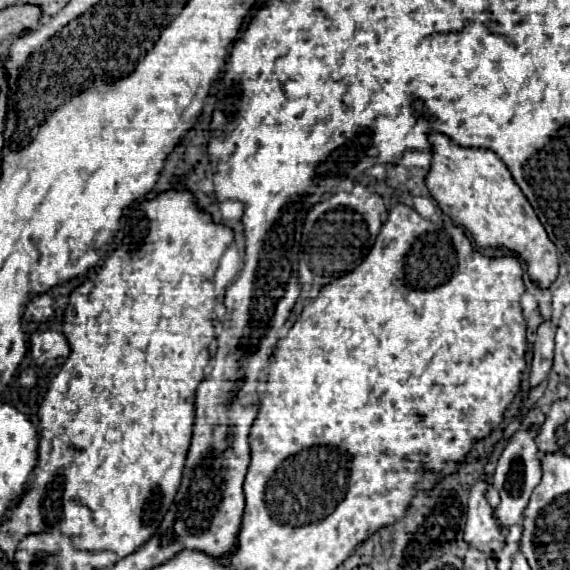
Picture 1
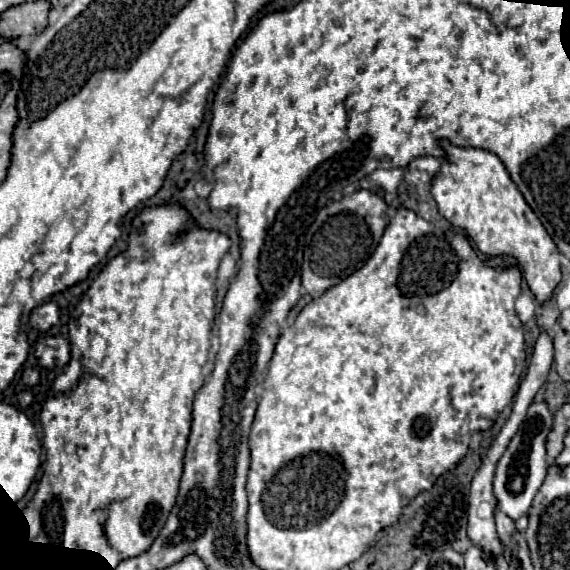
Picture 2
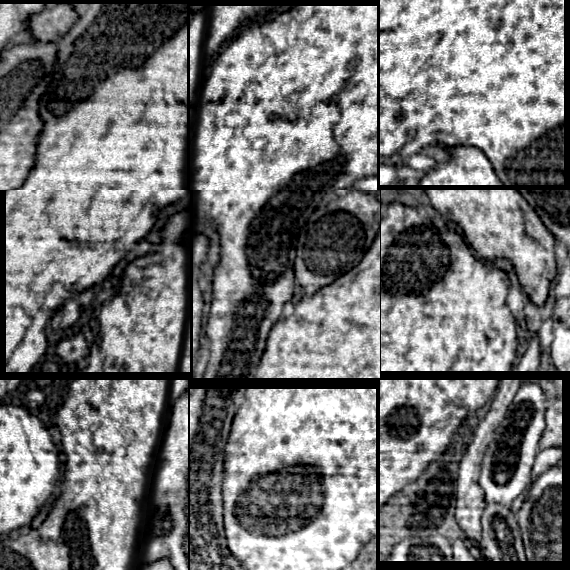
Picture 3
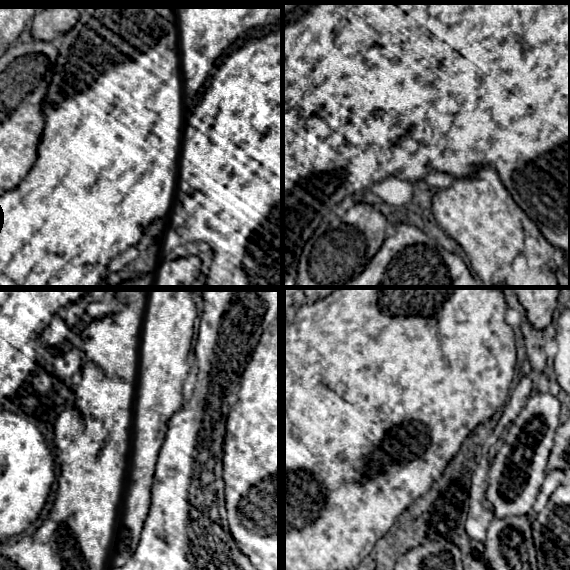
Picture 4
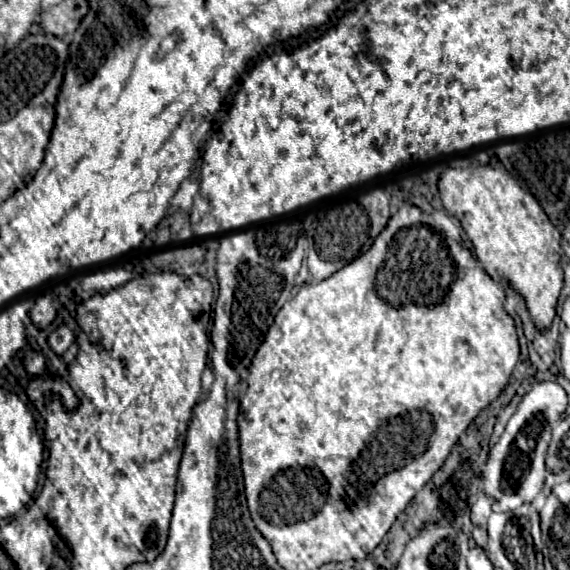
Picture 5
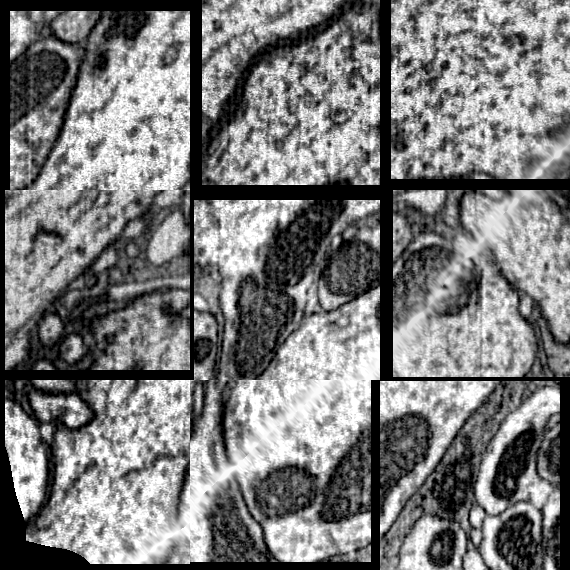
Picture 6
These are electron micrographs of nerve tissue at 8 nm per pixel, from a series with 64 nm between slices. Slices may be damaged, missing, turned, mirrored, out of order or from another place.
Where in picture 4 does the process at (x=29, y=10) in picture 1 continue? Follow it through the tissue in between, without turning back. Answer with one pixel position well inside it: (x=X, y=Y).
(x=50, y=25)

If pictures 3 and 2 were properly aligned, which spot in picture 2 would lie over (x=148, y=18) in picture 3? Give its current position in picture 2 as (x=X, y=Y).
(x=135, y=11)

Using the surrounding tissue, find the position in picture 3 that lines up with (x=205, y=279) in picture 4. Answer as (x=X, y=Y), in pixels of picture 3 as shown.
(x=208, y=267)

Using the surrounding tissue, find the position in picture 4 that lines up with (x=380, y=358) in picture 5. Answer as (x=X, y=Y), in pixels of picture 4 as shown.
(x=375, y=372)

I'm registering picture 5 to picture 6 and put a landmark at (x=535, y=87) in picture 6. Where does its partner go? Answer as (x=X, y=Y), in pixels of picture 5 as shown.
(x=535, y=111)

